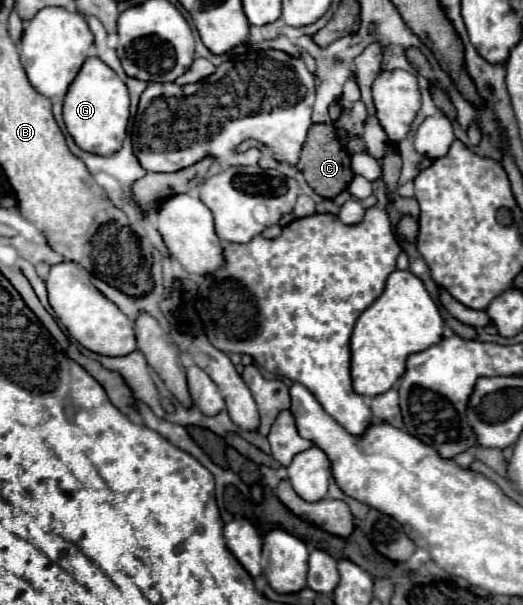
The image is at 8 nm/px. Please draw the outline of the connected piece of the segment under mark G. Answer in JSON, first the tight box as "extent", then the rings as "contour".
{"extent":[64,58,130,156],"contour":[[[86,58],[78,76],[64,96],[64,122],[76,144],[92,154],[110,156],[120,150],[130,118],[130,98],[126,84],[100,58]]]}

